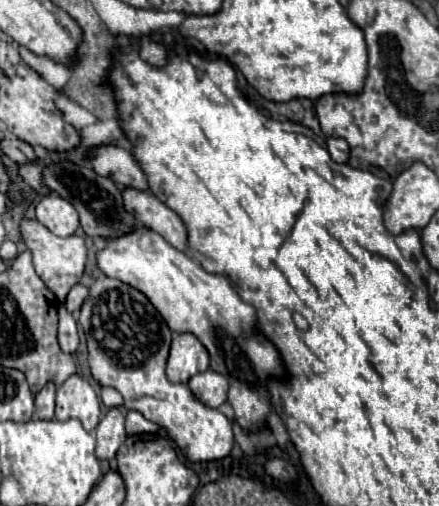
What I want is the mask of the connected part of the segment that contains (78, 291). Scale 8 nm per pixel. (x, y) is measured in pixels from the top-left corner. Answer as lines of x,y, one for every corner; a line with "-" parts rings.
73,285
71,291
69,291
69,295
67,295
67,299
65,299
67,311
69,311
69,313
77,311
77,309
83,305
85,299
87,299
87,287
85,287
85,285

